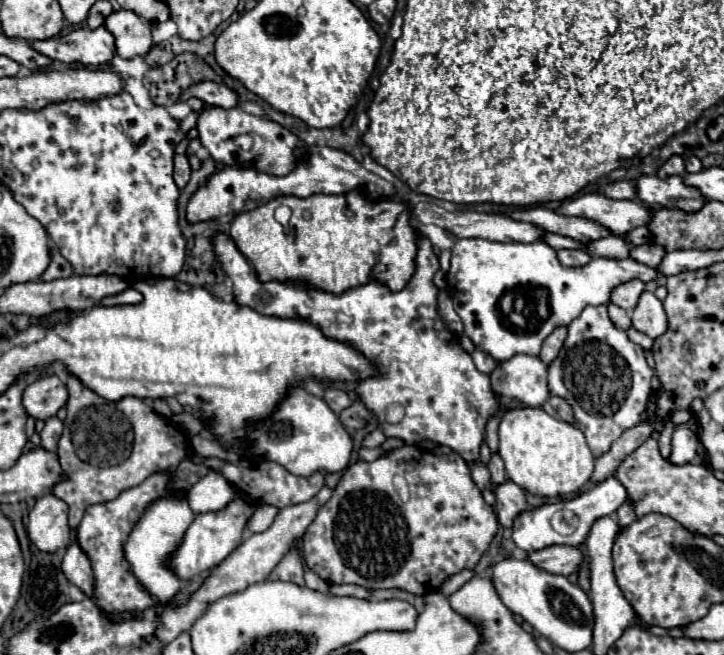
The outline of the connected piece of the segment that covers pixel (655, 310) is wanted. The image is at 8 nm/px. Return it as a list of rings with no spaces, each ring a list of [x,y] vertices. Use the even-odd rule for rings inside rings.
[[[643,291],[635,309],[631,311],[631,325],[651,339],[663,335],[667,331],[667,315],[663,303],[653,293]]]

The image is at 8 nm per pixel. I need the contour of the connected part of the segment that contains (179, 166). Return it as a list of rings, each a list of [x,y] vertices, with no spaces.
[[[175,155],[175,171],[173,171],[175,185],[179,189],[183,189],[187,185],[189,177],[191,177],[191,167],[189,167],[189,161],[187,161],[187,155]]]

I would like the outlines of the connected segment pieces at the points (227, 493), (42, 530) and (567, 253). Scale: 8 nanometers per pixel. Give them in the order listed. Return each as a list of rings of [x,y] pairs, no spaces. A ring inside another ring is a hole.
[[[209,469],[209,473],[199,479],[189,495],[189,507],[195,513],[207,513],[211,509],[223,509],[223,505],[227,505],[227,501],[235,499],[235,489],[233,485],[219,473],[215,473],[213,469]]]
[[[47,493],[37,499],[29,513],[29,539],[45,553],[53,553],[69,545],[67,503]]]
[[[561,249],[561,251],[557,251],[557,257],[567,267],[587,265],[587,261],[591,261],[591,257],[587,257],[587,253],[583,253],[581,249]]]

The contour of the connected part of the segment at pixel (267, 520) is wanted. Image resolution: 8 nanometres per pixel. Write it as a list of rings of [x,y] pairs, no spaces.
[[[259,505],[259,507],[255,509],[255,513],[253,513],[249,525],[247,525],[249,531],[261,533],[261,531],[269,529],[269,525],[273,523],[273,519],[275,519],[277,513],[279,513],[279,509],[275,509],[273,505]]]

